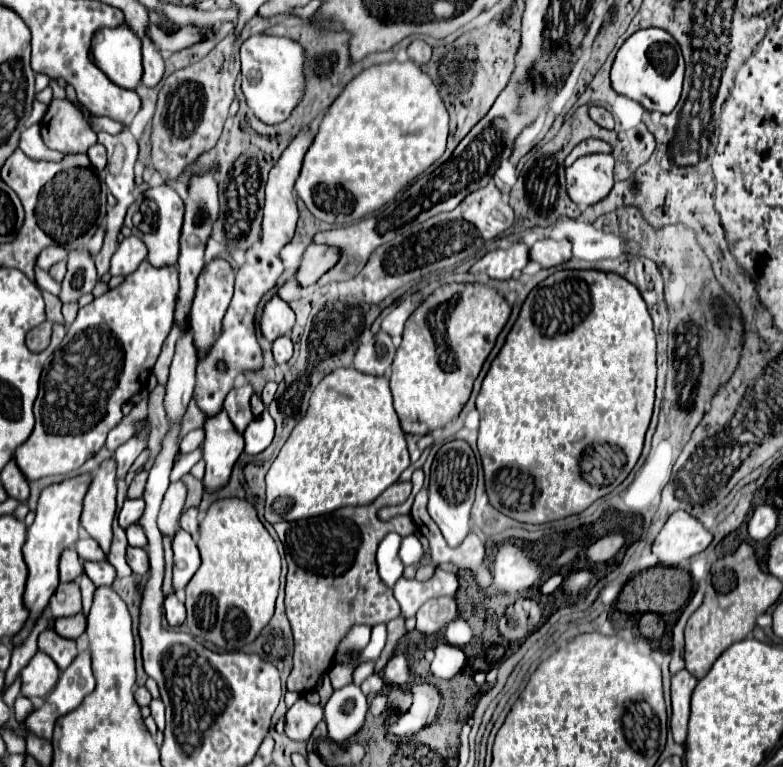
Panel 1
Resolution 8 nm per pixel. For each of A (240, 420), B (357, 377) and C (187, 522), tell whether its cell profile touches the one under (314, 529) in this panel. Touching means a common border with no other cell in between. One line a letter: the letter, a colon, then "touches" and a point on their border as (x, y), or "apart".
A: apart
B: touches (338, 508)
C: apart

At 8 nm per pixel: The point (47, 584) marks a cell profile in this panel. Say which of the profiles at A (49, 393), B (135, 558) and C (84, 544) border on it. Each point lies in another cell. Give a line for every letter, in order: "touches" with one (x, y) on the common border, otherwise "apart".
A: touches (67, 475)
B: apart
C: touches (77, 539)

